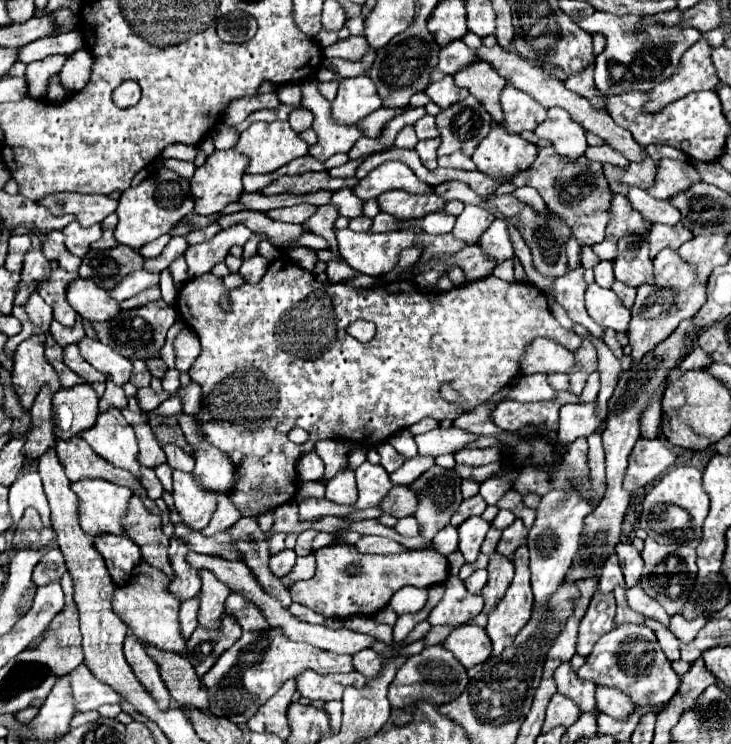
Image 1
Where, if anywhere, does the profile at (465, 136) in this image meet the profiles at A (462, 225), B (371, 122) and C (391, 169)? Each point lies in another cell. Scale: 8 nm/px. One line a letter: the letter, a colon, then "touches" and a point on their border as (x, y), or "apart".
A: apart
B: apart
C: apart

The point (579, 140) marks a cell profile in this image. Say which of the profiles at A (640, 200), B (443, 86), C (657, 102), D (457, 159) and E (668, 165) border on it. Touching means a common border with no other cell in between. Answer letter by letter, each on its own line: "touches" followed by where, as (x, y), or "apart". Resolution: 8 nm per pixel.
A: apart
B: apart
C: apart
D: apart
E: apart

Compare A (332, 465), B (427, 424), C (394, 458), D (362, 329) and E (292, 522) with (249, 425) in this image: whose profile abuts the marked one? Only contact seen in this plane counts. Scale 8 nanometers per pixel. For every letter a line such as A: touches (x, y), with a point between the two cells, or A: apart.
A: touches (327, 438)
B: touches (422, 419)
C: touches (381, 442)
D: touches (358, 339)
E: touches (283, 504)

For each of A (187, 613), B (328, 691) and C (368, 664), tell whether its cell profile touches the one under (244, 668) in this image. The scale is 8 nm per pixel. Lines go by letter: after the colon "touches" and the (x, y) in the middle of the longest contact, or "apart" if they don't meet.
A: apart
B: touches (320, 673)
C: touches (351, 662)

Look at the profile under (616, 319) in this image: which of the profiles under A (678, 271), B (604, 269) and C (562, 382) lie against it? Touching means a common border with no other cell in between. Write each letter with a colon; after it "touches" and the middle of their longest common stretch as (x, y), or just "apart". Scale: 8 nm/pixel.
A: touches (630, 320)
B: touches (601, 286)
C: apart

